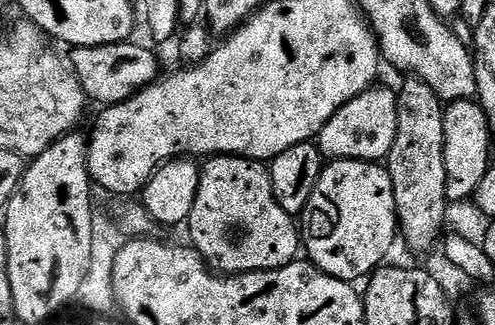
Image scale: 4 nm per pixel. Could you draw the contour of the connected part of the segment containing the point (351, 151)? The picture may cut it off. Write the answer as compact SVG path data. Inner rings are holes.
M381 85L370 86L327 120L319 135L321 153L326 159L354 158L375 163L388 159L397 135L397 90Z

